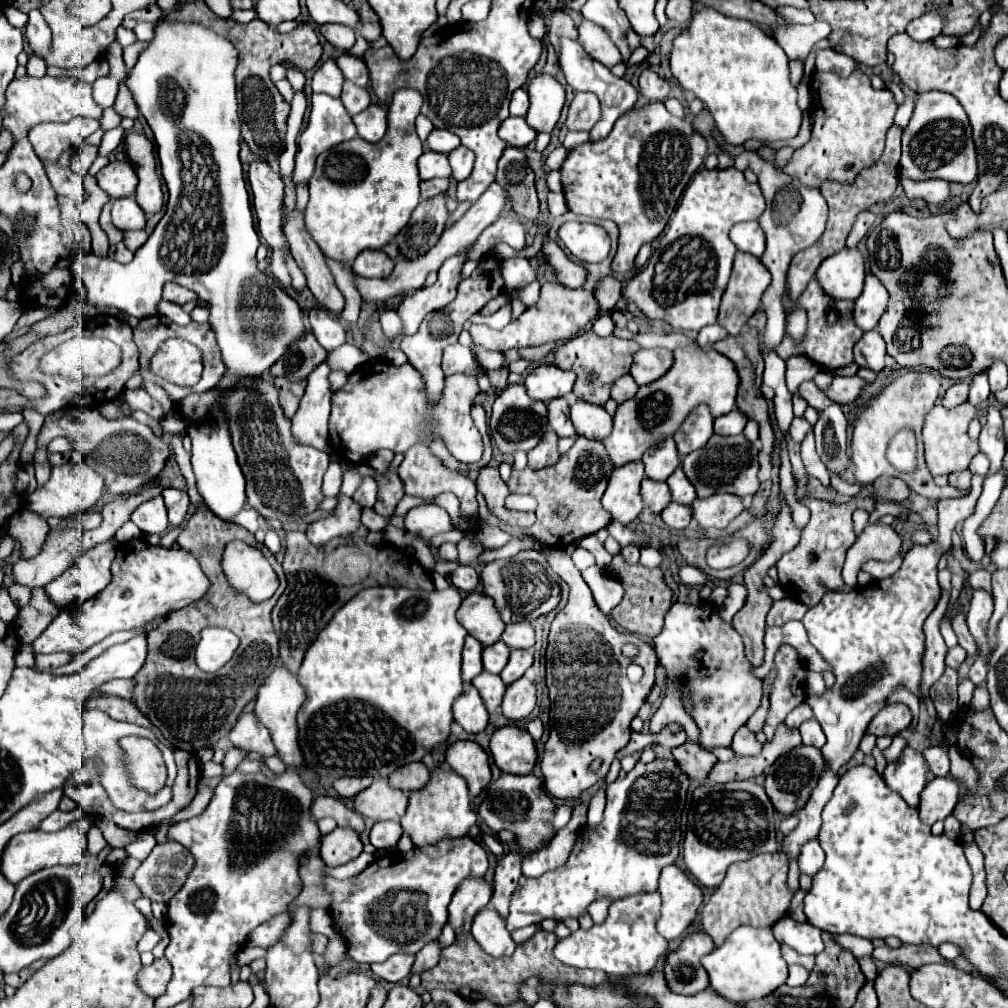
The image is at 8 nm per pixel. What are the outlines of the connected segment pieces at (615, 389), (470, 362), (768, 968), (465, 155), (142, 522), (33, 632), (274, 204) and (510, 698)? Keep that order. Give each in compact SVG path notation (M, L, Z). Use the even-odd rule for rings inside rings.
M626 374L624 378L618 378L614 384L612 384L612 400L616 400L618 404L634 398L638 392L638 386L634 382L634 378L630 374Z
M458 342L446 346L444 358L442 358L442 370L444 370L446 376L452 376L456 372L466 372L466 374L477 376L481 391L488 391L491 388L487 375L483 374L474 362L474 356L472 356L470 348L466 348Z
M736 928L720 948L714 948L702 958L702 966L708 972L710 986L730 1002L748 1002L772 994L788 978L788 966L780 954L772 928Z
M458 146L450 152L450 166L452 166L452 178L454 180L466 180L474 168L474 152L466 146Z
M156 496L142 506L138 506L132 512L132 522L144 532L144 534L158 534L162 536L168 530L168 516L166 516L166 506L162 496Z
M34 588L30 602L20 608L18 620L16 620L16 632L20 642L32 644L44 630L46 626L58 616L60 610L52 608L52 600L44 592L44 588Z
M254 160L250 164L248 170L248 180L250 180L250 188L254 194L254 210L258 216L258 228L262 234L262 240L272 248L272 258L270 258L270 274L272 278L276 278L284 288L290 286L290 274L284 262L284 254L282 254L282 244L284 244L284 232L282 232L282 202L284 202L284 182L282 178L264 162Z
M520 678L506 688L502 712L510 720L524 720L536 706L536 688L528 678Z

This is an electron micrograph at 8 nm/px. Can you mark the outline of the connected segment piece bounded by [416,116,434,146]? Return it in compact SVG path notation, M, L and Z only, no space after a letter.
M418 116L418 118L416 118L416 130L418 130L418 136L420 136L422 144L426 146L426 138L428 138L428 134L434 130L432 122L428 122L428 118L424 118L424 116Z

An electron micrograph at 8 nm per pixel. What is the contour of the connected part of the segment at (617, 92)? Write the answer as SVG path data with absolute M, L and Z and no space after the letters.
M564 38L562 46L560 46L558 62L560 62L560 68L562 68L564 76L566 76L568 86L572 86L574 90L590 90L590 92L594 92L594 94L598 96L600 106L602 106L602 116L600 116L600 120L594 124L594 128L590 130L590 140L600 140L600 138L604 138L604 136L612 130L614 122L616 122L622 114L626 114L628 110L634 108L636 98L638 98L638 90L636 90L628 80L614 76L614 74L610 72L610 68L606 68L604 64L592 60L592 58L586 54L586 50L584 50L578 42L574 42L574 40L566 40L566 38Z

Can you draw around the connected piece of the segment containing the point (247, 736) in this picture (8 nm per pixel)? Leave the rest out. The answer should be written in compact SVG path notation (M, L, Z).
M246 712L238 718L238 722L234 724L234 728L228 734L228 740L232 746L236 746L240 750L258 752L264 758L276 754L276 748L272 744L268 730L264 730L264 726L260 726L260 722L256 722L256 716L252 712Z

